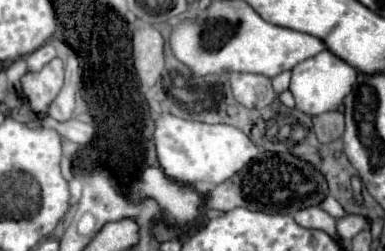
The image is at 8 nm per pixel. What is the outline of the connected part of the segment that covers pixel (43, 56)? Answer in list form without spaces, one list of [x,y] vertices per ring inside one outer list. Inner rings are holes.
[[[47,43],[47,45],[43,45],[41,49],[37,49],[37,51],[33,51],[31,55],[27,55],[25,57],[25,63],[27,63],[27,71],[31,71],[31,73],[35,73],[35,71],[39,71],[39,69],[43,69],[43,65],[47,65],[51,59],[55,59],[57,55],[55,55],[55,49],[53,49],[53,45],[51,43]]]

